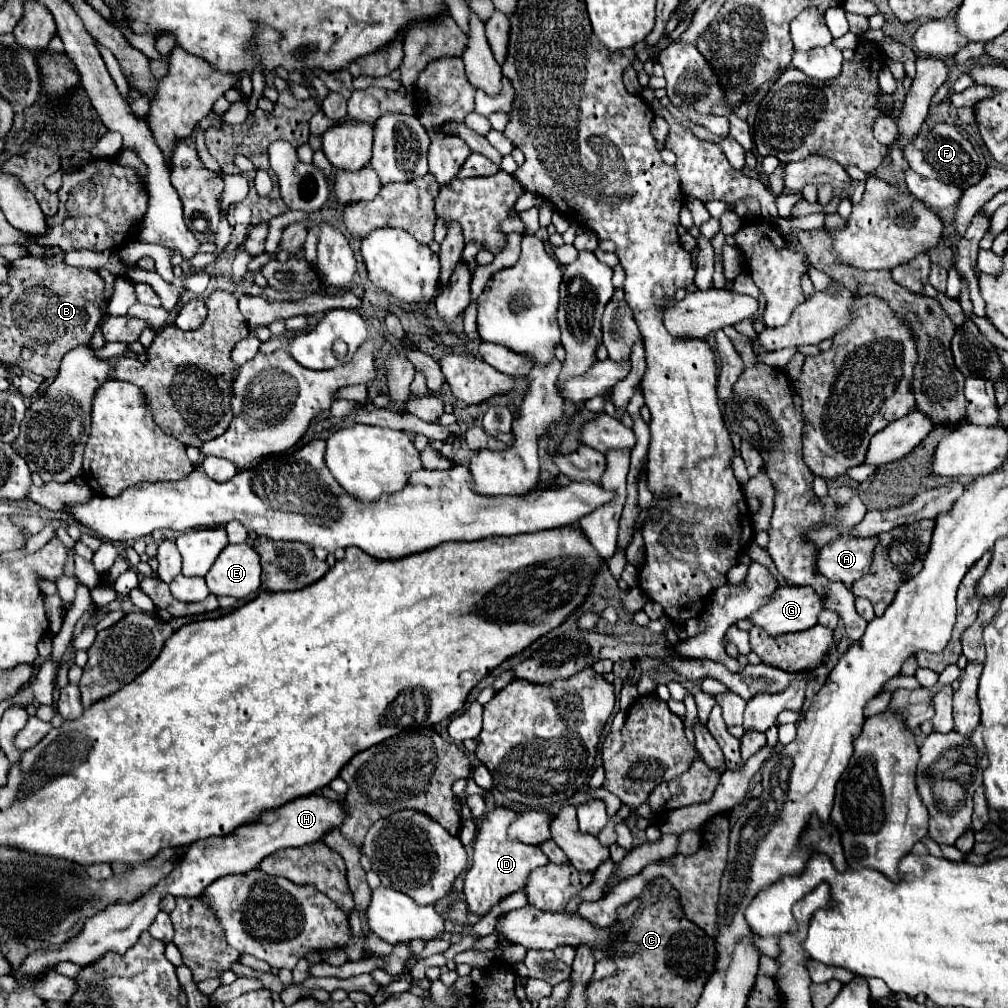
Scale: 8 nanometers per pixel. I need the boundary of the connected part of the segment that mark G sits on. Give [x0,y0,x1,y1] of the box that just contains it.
[749,587,823,635]

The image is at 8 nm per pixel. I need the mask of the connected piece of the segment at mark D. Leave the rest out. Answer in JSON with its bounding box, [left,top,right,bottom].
[465,807,549,917]

